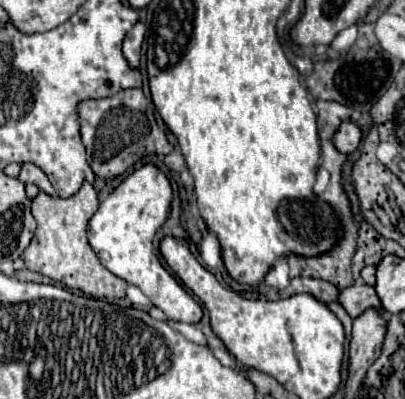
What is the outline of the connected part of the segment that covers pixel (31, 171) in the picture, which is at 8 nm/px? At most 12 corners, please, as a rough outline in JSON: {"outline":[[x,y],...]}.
{"outline":[[33,163],[23,165],[19,181],[57,195],[49,179]]}

